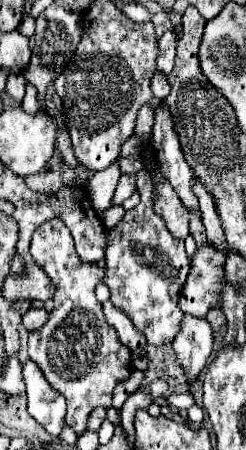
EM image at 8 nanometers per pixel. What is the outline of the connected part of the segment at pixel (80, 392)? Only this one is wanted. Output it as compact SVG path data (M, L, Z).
M51 219L43 223L31 239L31 255L33 259L45 269L45 273L55 283L55 309L49 313L47 323L37 329L35 333L29 333L29 357L37 363L37 367L43 371L45 379L53 389L57 389L67 399L67 425L75 433L83 433L87 429L87 419L95 407L111 407L111 395L117 383L125 381L131 373L131 351L119 341L115 329L111 329L103 317L101 303L95 297L95 287L103 279L103 269L97 265L85 263L79 259L73 247L73 237L69 229L59 219Z

